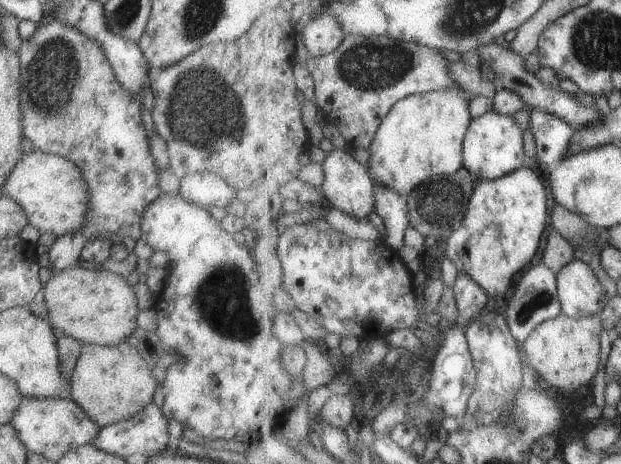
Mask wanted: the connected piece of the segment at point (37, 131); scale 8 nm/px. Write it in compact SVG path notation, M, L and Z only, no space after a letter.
M56 17L48 18L37 25L28 40L21 42L17 56L22 71L19 105L23 136L32 142L35 150L60 155L73 162L80 169L89 192L90 212L85 223L73 233L56 237L47 251L48 268L54 274L78 264L86 239L100 235L110 240L115 234L122 238L130 236L134 241L140 239L140 215L145 206L160 195L160 191L155 164L140 119L141 101L120 86L104 51L95 40Z

